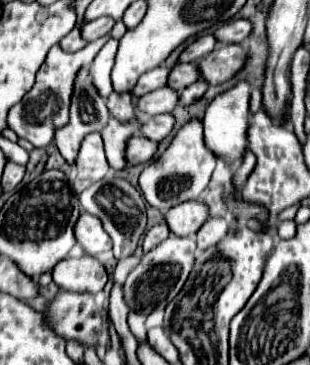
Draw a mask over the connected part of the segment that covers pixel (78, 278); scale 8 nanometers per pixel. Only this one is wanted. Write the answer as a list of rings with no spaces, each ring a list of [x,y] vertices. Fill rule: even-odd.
[[[82,256],[64,258],[62,262],[58,262],[58,266],[54,266],[52,270],[52,278],[64,290],[98,294],[108,282],[108,272],[98,258]]]

